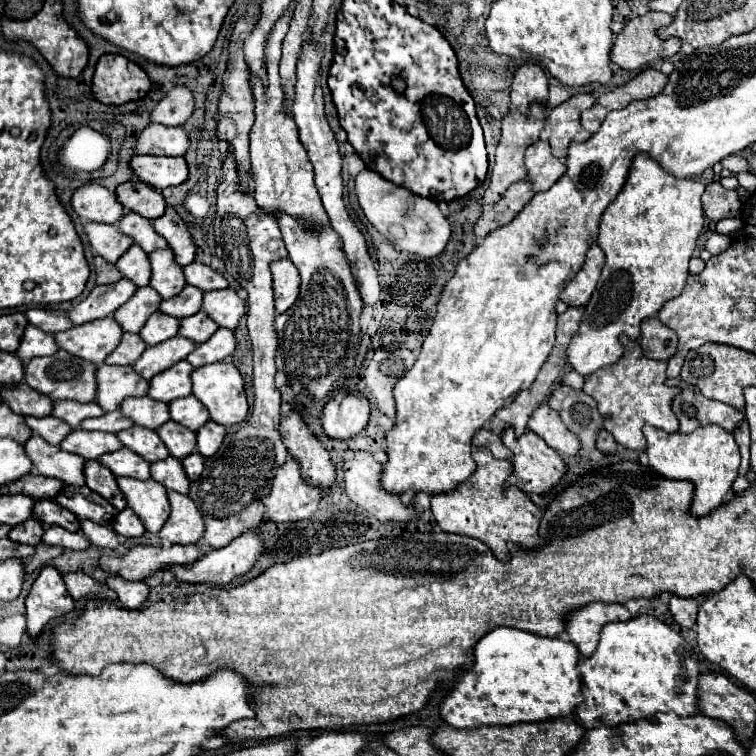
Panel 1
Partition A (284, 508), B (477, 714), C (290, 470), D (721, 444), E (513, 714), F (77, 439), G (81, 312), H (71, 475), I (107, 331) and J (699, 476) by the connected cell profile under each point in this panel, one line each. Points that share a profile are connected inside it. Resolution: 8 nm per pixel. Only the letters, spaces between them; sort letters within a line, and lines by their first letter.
A C
B E
D J
F
G
H
I

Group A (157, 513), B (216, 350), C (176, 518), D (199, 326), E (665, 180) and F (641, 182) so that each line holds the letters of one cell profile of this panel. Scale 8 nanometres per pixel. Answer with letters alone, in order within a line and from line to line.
A
B
C
D
E F

